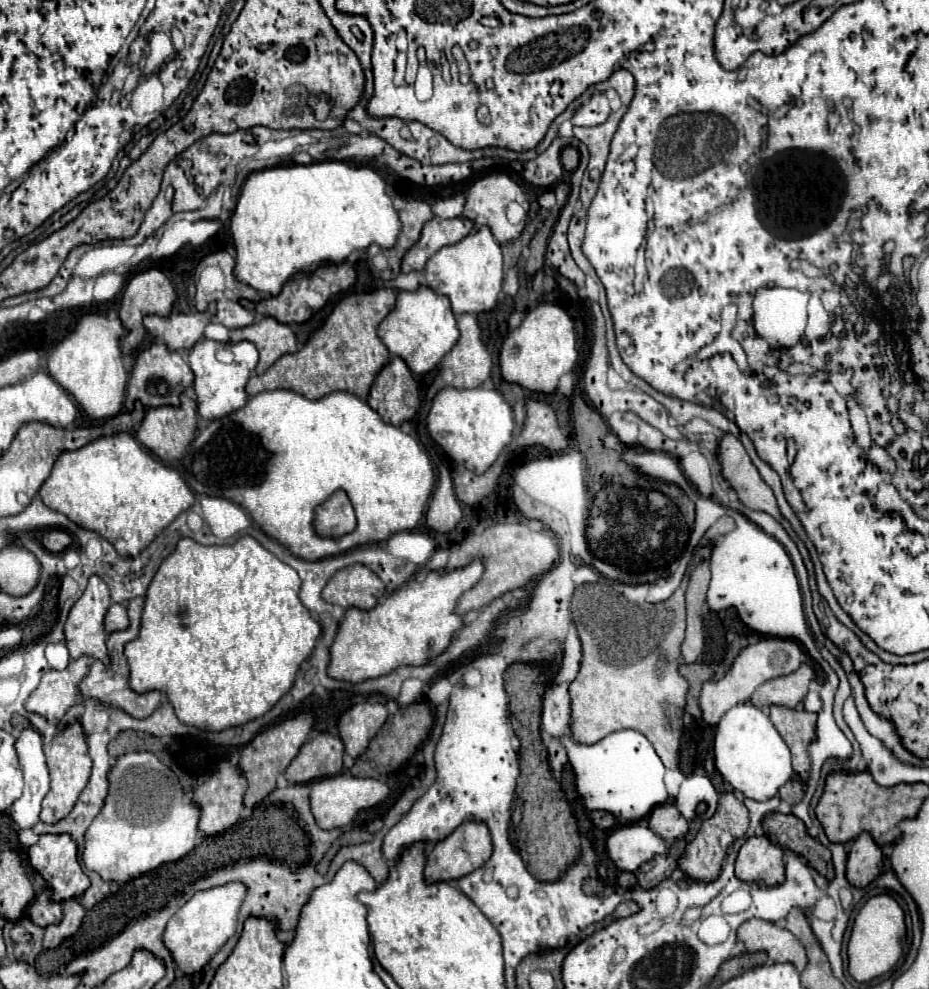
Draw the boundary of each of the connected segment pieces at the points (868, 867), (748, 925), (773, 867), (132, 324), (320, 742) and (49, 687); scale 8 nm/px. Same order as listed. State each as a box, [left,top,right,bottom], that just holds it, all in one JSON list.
[[847,833,883,887],[737,919,807,971],[735,837,785,885],[119,269,176,353],[285,733,343,783],[25,655,91,725]]

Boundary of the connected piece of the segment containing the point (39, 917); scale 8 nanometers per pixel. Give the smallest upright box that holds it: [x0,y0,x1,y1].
[29,887,63,927]

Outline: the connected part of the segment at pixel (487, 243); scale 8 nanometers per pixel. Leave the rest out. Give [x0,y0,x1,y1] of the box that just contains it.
[425,227,503,315]

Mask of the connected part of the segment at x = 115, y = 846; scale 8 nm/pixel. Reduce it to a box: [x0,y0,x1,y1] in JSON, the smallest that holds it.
[81,751,201,881]

